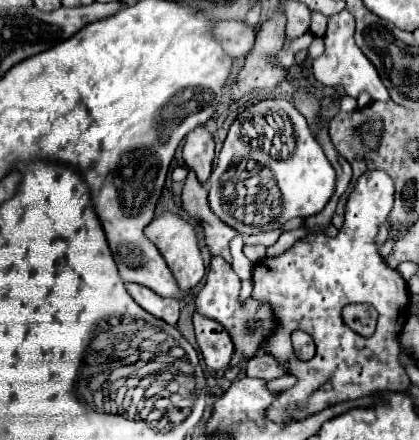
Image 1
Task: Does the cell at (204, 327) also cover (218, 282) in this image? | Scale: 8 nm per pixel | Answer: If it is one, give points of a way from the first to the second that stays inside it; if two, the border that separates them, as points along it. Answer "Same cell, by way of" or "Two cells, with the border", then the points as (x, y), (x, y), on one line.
Two cells, with the border (196, 312), (218, 321), (231, 335), (235, 352), (230, 364)

